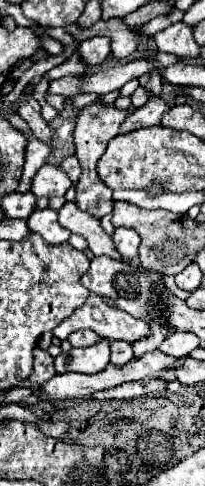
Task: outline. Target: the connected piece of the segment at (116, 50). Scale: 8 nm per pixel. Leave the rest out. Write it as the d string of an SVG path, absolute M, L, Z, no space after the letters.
M113 18L113 20L99 20L95 26L87 28L87 30L79 30L75 24L67 26L67 32L73 34L77 40L87 40L87 38L93 38L93 36L107 36L111 38L111 56L115 60L123 60L123 58L129 58L139 42L141 42L141 34L127 26L121 18Z

